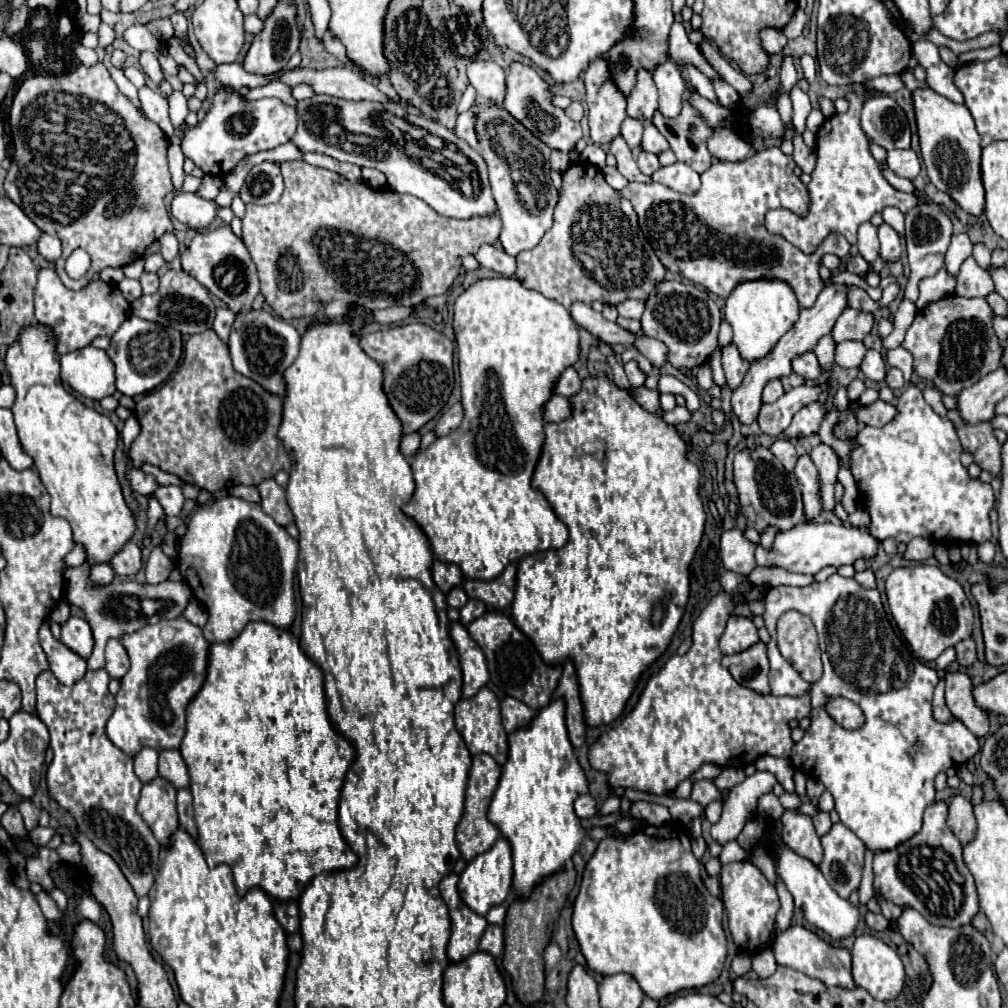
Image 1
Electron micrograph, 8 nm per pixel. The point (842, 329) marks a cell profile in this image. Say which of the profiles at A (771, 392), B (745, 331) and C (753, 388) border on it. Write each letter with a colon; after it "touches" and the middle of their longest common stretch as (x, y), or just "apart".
A: apart
B: apart
C: touches (837, 318)

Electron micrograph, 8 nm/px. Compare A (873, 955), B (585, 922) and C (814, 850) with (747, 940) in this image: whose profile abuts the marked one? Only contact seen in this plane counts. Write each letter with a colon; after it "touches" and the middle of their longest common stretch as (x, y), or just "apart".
A: apart
B: touches (722, 904)
C: apart

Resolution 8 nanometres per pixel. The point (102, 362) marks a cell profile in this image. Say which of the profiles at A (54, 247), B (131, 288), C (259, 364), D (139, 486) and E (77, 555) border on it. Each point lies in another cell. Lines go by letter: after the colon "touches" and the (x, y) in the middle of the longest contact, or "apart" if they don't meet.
A: apart
B: apart
C: apart
D: apart
E: apart

